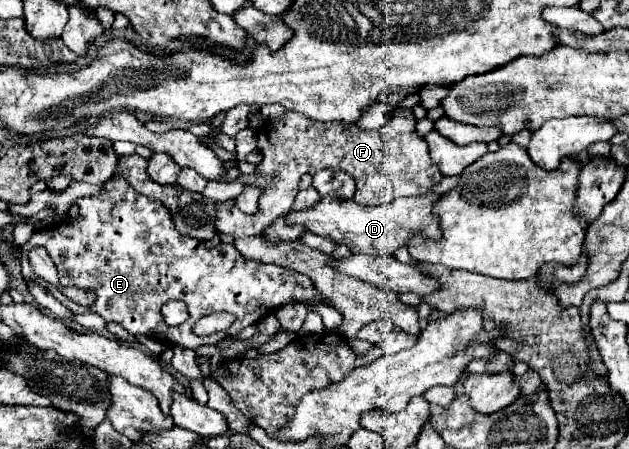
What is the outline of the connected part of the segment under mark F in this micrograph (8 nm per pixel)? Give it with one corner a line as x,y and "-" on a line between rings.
410,108
388,114
388,122
380,130
364,130
358,124
344,122
316,122
298,112
286,112
280,120
264,122
258,128
258,150
262,160
256,164
258,176
276,178
274,184
264,186
258,198
258,214
248,216
232,202
216,202
216,232
230,236
258,236
280,214
290,210
298,194
298,182
304,174
332,168
350,174
356,182
354,200
360,206
390,204
400,196
426,194
442,180
440,170
430,160
428,146
414,130
416,118

